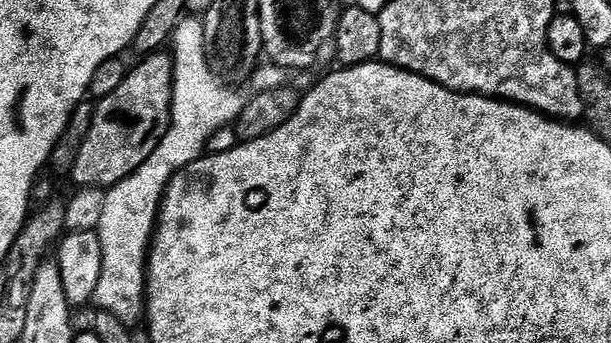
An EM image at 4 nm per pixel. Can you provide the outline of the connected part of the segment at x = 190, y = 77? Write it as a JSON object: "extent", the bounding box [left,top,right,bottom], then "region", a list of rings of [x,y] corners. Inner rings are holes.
{"extent":[92,16,247,327],"region":[[[186,16],[173,32],[171,42],[171,56],[173,59],[173,121],[169,125],[167,135],[155,147],[151,159],[143,163],[134,171],[132,179],[124,182],[125,189],[125,217],[121,213],[107,211],[103,219],[99,219],[99,227],[95,230],[97,238],[103,247],[103,271],[99,275],[99,287],[95,287],[92,304],[102,313],[115,315],[124,325],[137,327],[147,317],[147,298],[145,296],[145,283],[147,280],[147,266],[149,264],[149,251],[154,229],[157,228],[157,216],[161,210],[161,201],[165,198],[167,187],[173,176],[180,169],[185,169],[193,161],[198,161],[206,152],[211,135],[219,129],[232,126],[238,115],[243,111],[247,100],[246,94],[241,94],[236,88],[230,87],[214,73],[209,66],[205,54],[205,23],[196,16]]]}

